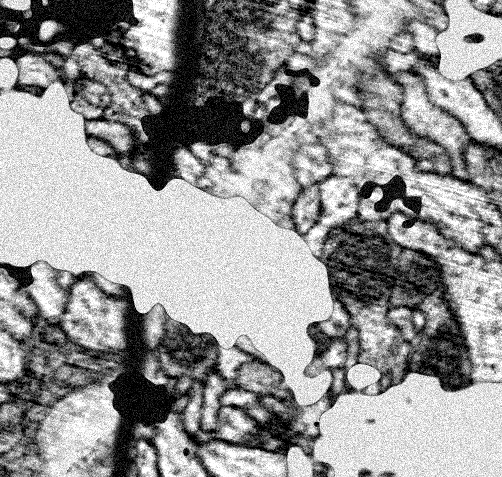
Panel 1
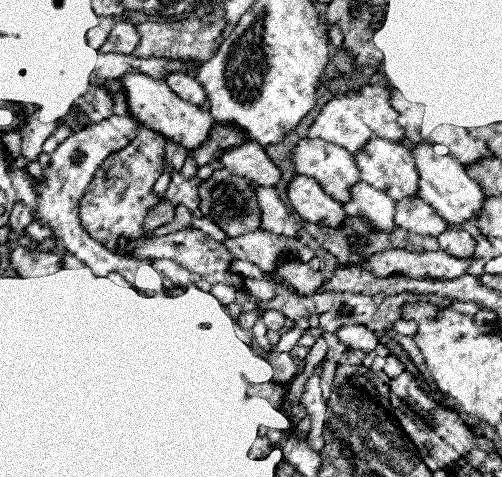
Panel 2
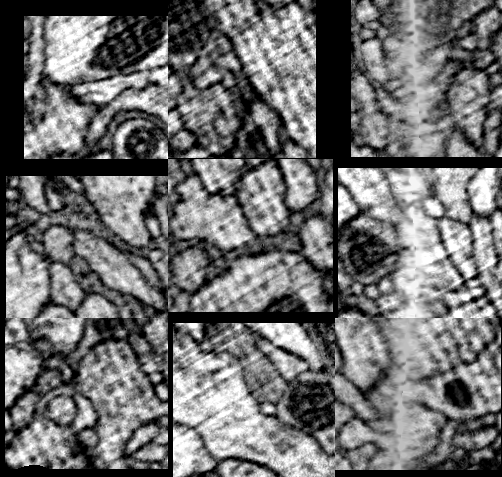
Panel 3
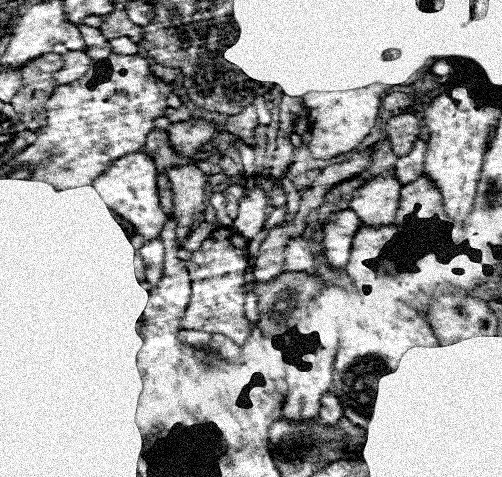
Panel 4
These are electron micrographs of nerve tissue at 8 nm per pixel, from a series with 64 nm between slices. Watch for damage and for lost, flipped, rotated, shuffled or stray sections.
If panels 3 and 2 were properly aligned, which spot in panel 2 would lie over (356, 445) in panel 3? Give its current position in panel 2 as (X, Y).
(110, 35)

